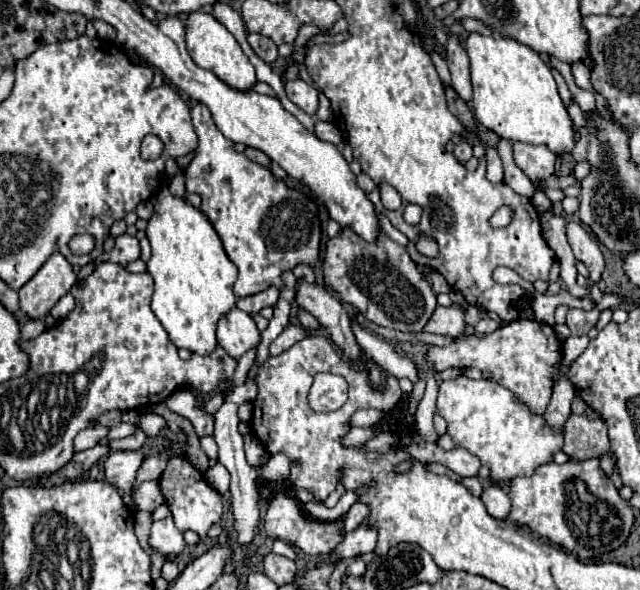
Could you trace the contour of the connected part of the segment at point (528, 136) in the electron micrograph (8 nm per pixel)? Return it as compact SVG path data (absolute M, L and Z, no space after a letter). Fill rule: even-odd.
M476 32L468 36L466 52L472 62L474 116L482 126L512 142L544 144L554 154L572 152L576 144L574 122L558 94L548 64L538 52L512 38L496 40L494 36L482 36Z

